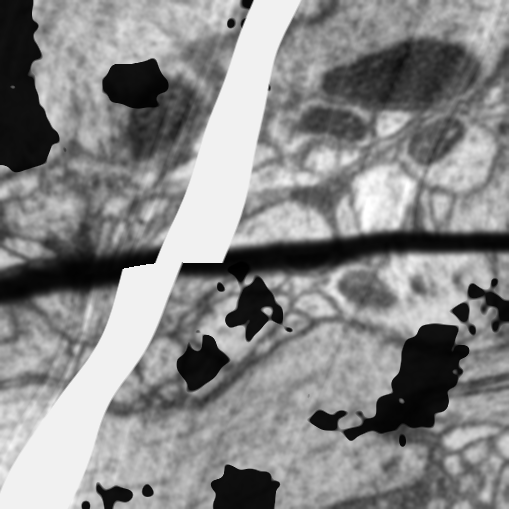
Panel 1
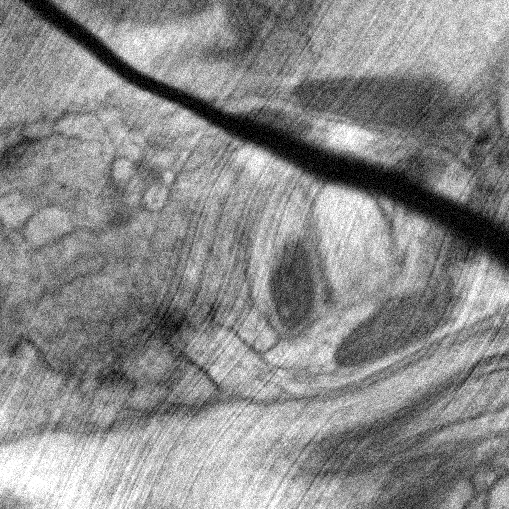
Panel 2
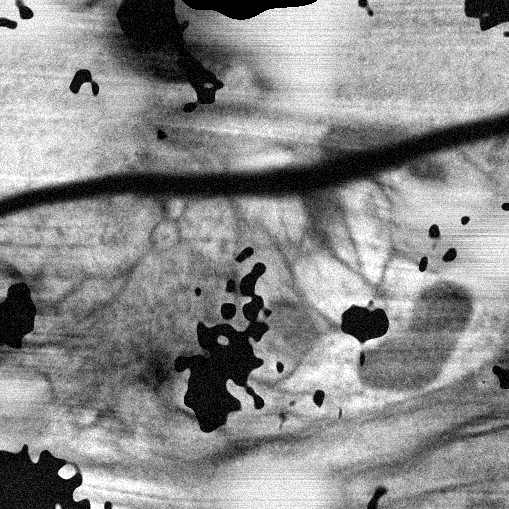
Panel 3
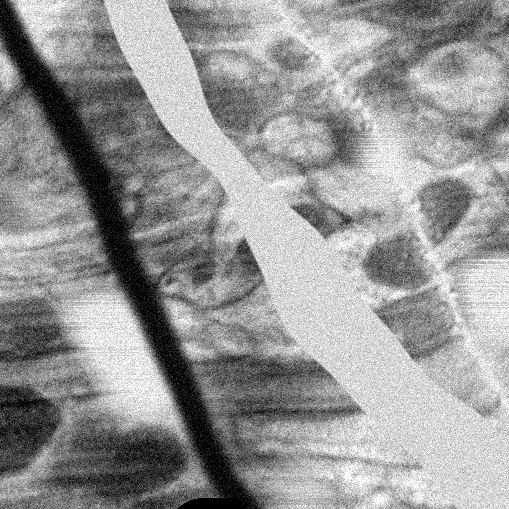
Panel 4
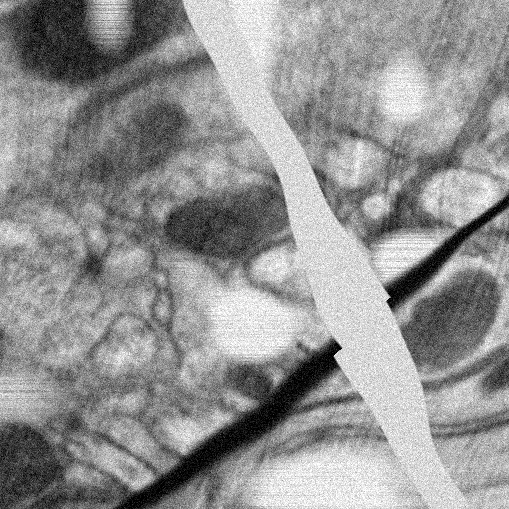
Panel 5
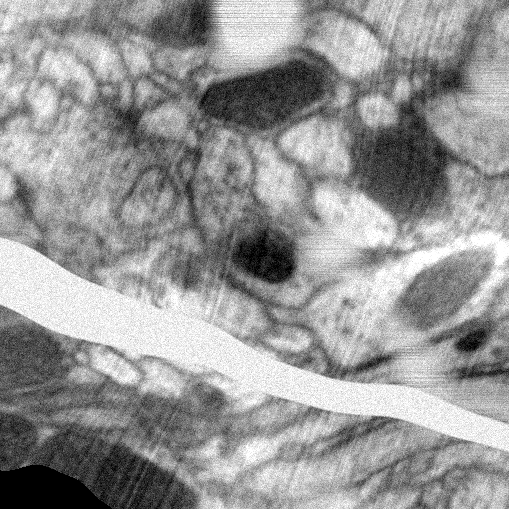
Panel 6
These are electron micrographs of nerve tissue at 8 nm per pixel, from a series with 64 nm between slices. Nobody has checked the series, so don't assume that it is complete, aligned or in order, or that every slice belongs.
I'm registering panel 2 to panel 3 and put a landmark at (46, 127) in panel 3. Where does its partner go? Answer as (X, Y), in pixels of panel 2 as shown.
(54, 46)

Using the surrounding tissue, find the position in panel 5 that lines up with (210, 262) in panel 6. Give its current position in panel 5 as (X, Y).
(203, 391)

